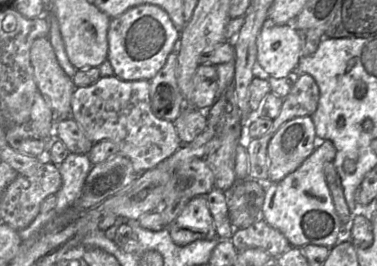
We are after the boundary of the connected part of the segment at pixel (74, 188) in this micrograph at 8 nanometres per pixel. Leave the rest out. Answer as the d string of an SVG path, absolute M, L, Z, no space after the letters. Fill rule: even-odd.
M69 152L67 157L58 166L62 178L62 186L56 194L56 206L47 213L38 214L27 228L19 231L18 234L22 240L27 240L57 216L74 208L92 166L87 154Z

